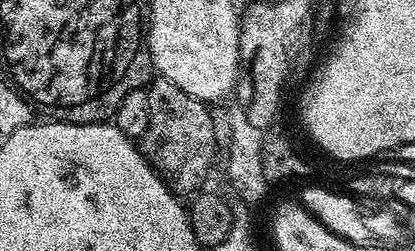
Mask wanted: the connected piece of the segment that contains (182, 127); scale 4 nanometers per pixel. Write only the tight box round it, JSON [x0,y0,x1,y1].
[140,77,214,193]

